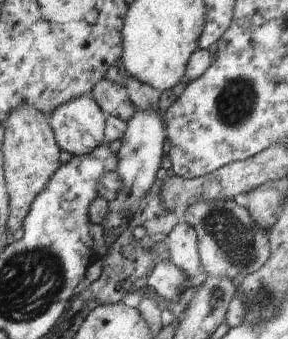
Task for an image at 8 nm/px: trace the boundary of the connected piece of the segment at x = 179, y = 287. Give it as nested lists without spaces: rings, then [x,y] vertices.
[[[163,257],[148,276],[148,287],[152,288],[166,302],[175,302],[180,300],[186,279],[186,273],[180,267],[171,263],[168,257]]]

